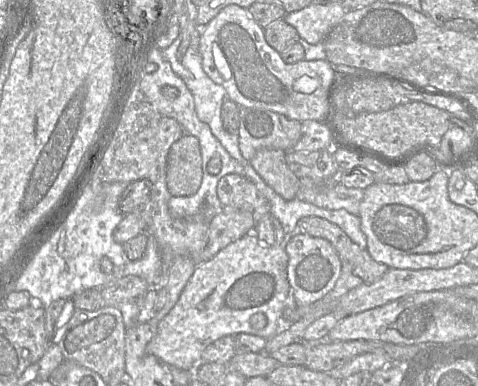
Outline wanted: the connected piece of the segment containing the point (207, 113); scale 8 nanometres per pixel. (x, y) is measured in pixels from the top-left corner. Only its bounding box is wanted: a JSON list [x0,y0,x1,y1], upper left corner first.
[162,23,250,170]

